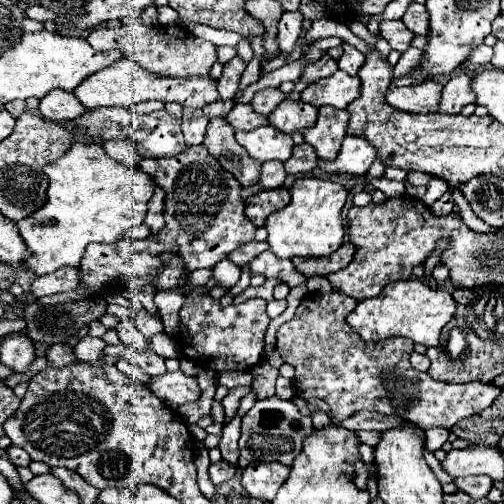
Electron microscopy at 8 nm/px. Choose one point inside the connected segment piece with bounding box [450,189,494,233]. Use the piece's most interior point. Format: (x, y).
(470, 218)

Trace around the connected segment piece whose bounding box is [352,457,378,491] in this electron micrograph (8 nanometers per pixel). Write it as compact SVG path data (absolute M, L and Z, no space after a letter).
M358 457L356 461L352 461L352 467L354 467L354 483L356 483L356 487L358 489L364 489L364 491L368 491L368 477L370 477L370 471L374 473L374 475L378 475L378 467L376 467L376 461L372 461L370 465L366 465L364 461L362 461L362 457Z

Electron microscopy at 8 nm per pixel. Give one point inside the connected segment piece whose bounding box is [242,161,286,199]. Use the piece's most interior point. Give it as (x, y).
(273, 175)

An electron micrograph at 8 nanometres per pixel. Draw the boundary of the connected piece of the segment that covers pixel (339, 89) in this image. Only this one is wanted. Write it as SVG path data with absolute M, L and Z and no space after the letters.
M336 71L330 77L324 77L316 83L310 83L302 93L300 101L310 103L314 107L332 105L336 109L344 109L350 101L354 101L360 95L360 79L358 75L350 77L344 71Z

